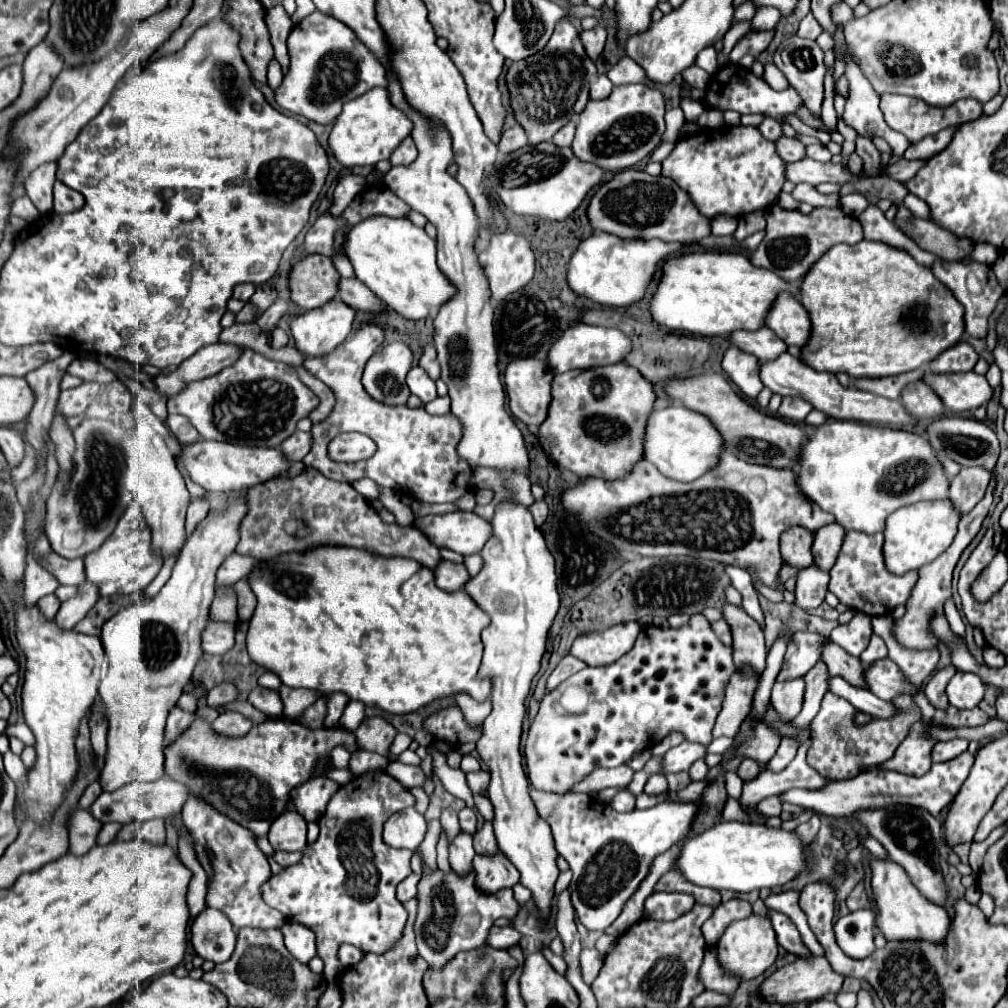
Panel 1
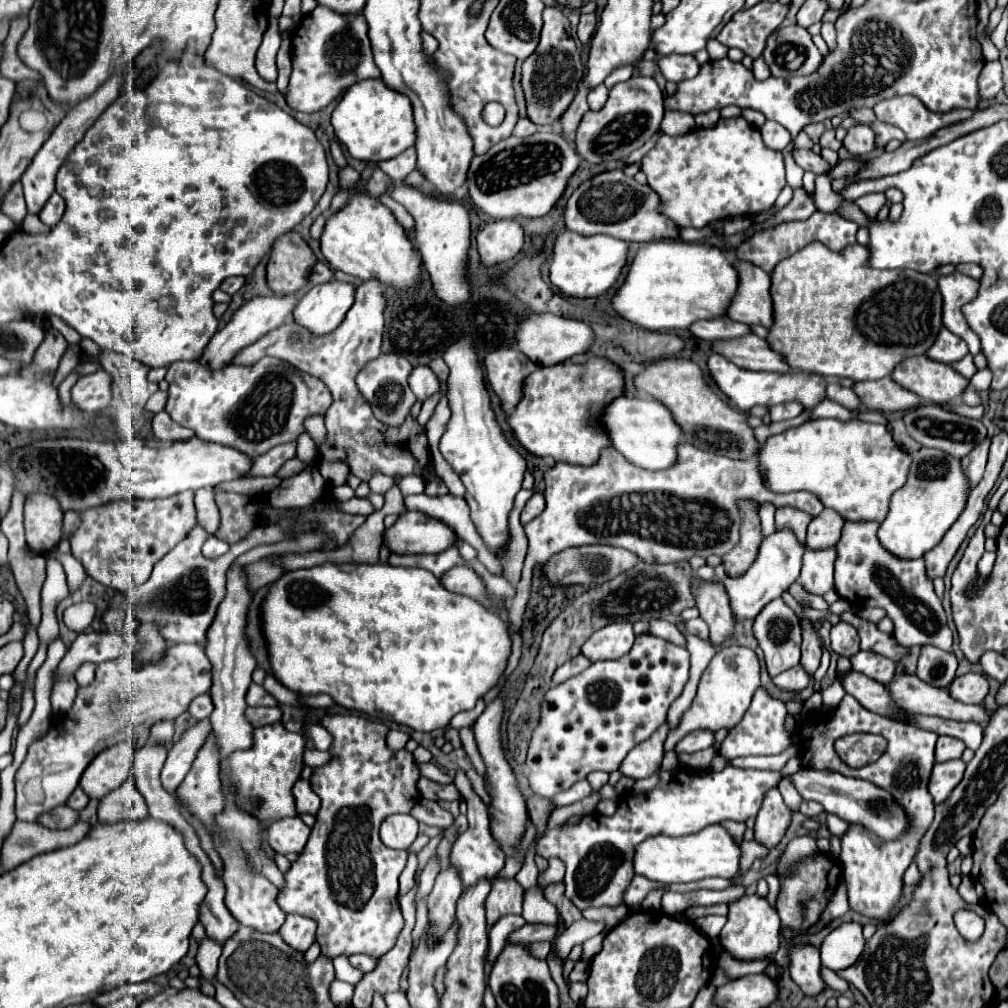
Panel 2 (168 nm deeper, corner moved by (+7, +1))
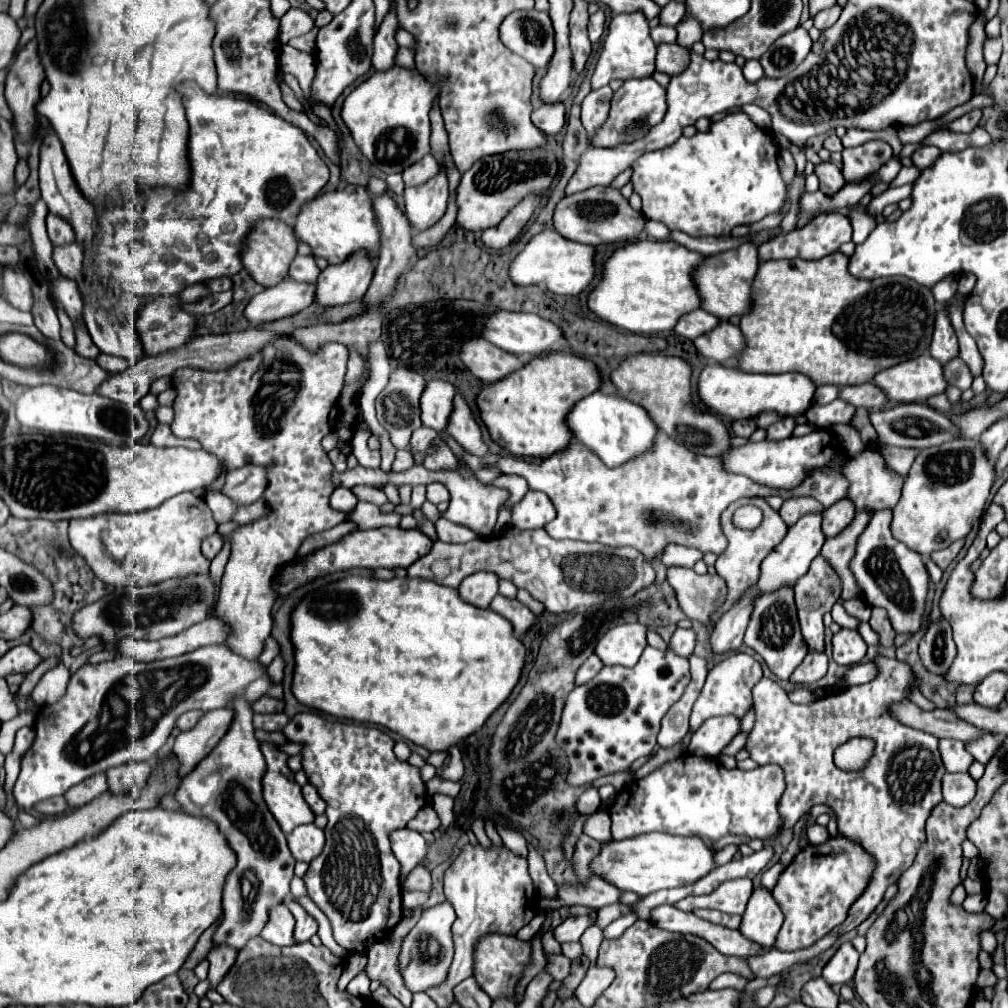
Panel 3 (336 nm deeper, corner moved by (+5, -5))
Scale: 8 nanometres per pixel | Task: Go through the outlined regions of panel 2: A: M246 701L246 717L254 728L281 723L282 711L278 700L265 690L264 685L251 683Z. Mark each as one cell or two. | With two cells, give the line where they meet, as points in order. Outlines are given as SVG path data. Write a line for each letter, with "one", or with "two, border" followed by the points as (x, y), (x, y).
A: two, border (277, 705), (262, 706), (248, 707)

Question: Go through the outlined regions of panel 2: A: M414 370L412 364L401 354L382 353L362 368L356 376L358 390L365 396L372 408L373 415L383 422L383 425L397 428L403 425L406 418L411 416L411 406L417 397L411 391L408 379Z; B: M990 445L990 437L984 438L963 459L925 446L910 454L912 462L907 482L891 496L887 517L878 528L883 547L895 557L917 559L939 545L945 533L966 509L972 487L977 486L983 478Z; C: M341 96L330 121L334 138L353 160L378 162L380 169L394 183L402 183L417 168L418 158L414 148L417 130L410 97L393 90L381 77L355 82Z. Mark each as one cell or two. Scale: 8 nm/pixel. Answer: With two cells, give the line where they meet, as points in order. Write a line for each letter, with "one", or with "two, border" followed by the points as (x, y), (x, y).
A: one
B: two, border (962, 459), (961, 466), (969, 479), (971, 487)
C: two, border (413, 147), (408, 147), (394, 157), (379, 162)

